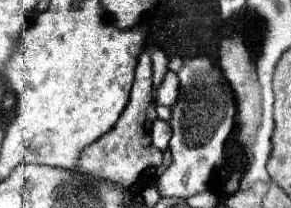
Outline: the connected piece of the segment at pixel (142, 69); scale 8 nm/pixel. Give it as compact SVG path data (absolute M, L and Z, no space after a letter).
M150 45L142 51L138 67L136 67L136 79L132 85L132 95L130 101L124 109L124 113L120 115L118 123L100 139L96 139L94 143L90 143L90 147L86 147L80 155L78 167L80 171L86 171L90 175L94 175L96 179L104 179L110 183L116 183L120 187L130 187L138 175L150 167L150 165L162 165L162 151L156 149L150 141L150 129L154 119L158 119L156 115L156 105L152 99L152 57L150 57L152 49Z

